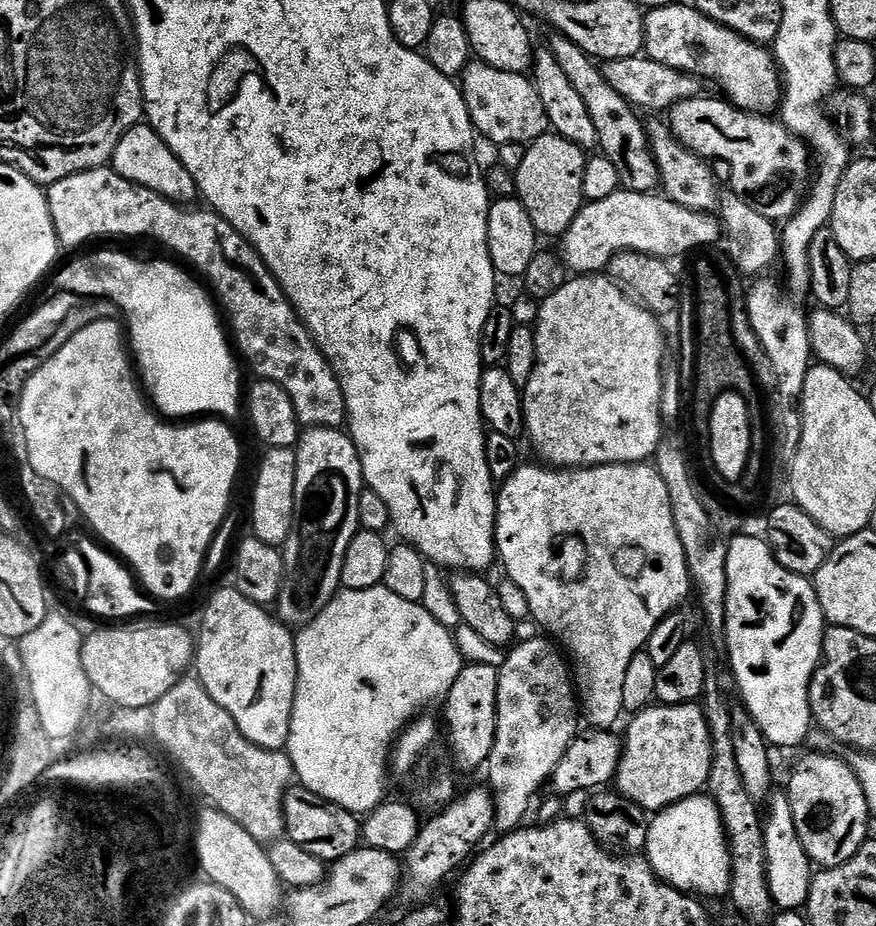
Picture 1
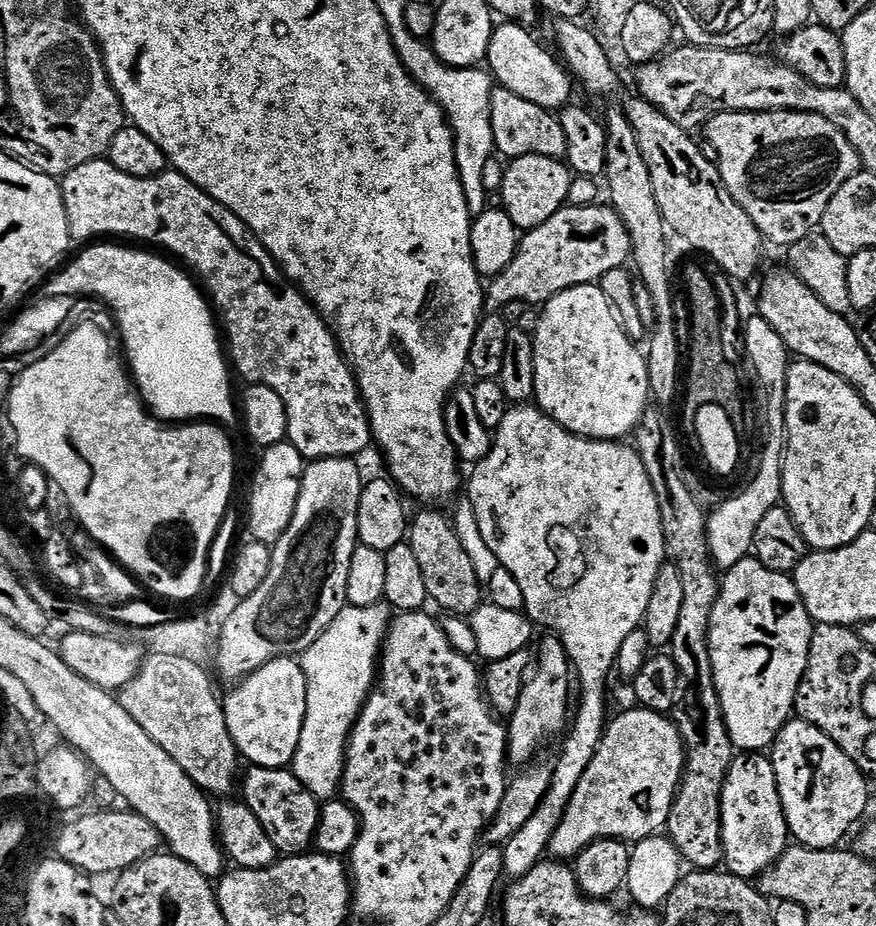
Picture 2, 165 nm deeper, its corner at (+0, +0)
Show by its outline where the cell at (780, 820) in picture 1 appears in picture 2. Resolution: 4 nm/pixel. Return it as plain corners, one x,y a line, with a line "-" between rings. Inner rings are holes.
750,754
744,759
744,762
733,765
724,786
723,834
727,871
752,880
763,875
784,856
792,835
771,757

